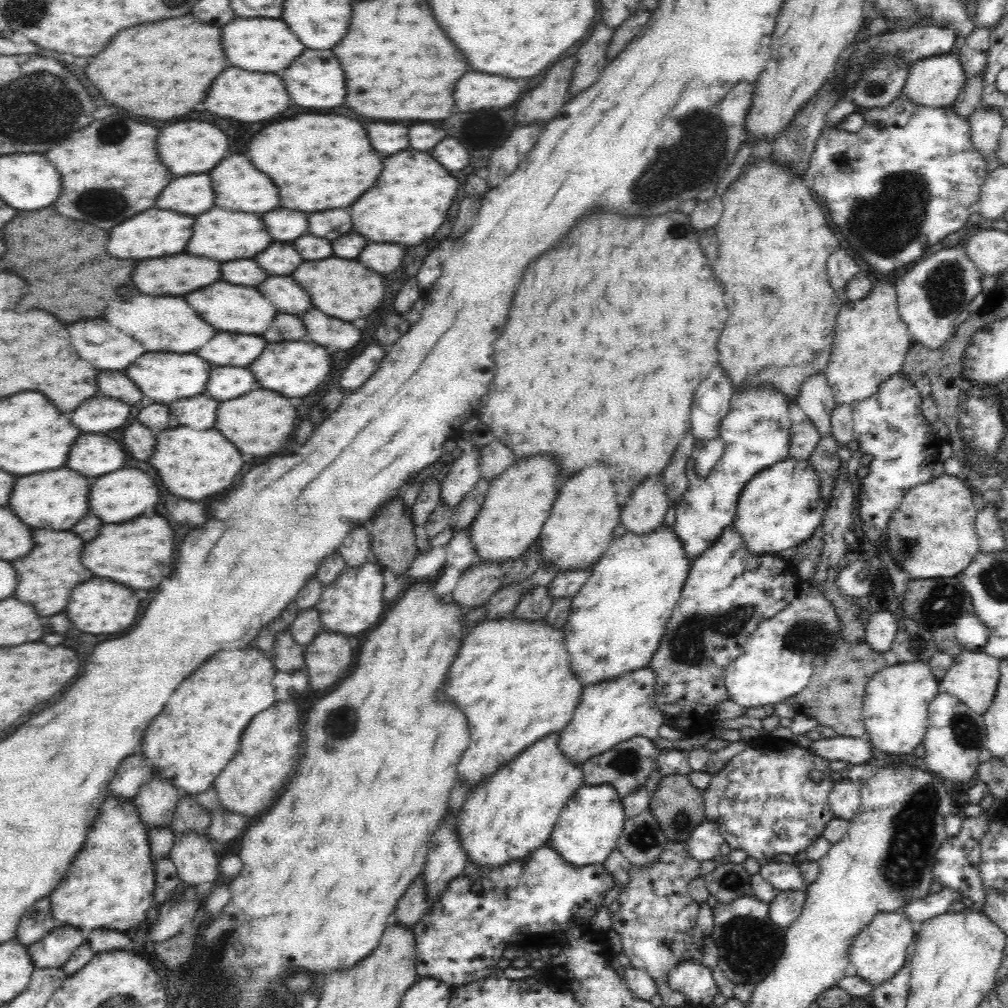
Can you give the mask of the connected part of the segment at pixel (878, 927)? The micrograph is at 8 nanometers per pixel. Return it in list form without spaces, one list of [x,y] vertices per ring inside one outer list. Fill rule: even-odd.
[[[875,912],[873,919],[854,935],[852,944],[848,947],[847,955],[852,973],[878,986],[880,982],[888,980],[902,968],[916,936],[917,930],[902,912]]]

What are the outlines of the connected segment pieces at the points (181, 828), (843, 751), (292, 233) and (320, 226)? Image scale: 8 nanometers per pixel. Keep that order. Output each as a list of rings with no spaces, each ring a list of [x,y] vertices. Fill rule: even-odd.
[[[186,793],[181,794],[179,797],[170,827],[178,837],[188,831],[206,833],[211,820],[211,811],[204,809],[194,796]]]
[[[835,736],[818,739],[810,743],[812,753],[826,758],[826,760],[840,760],[852,764],[866,763],[870,758],[873,746],[867,738],[852,738]]]
[[[276,208],[272,212],[266,212],[262,222],[274,242],[296,240],[306,230],[306,214],[286,208]]]
[[[334,208],[326,212],[314,212],[308,216],[308,232],[312,236],[320,236],[326,240],[334,240],[350,230],[350,214],[348,210]]]

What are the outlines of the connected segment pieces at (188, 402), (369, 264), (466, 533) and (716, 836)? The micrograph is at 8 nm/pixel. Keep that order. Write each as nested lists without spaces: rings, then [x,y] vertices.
[[[198,394],[192,398],[172,402],[168,410],[178,420],[180,426],[188,426],[194,430],[208,430],[214,424],[216,406],[218,406],[216,400],[210,400],[204,394]]]
[[[368,244],[362,248],[362,254],[358,256],[358,262],[364,264],[364,268],[388,274],[392,272],[402,258],[402,248],[394,244]]]
[[[470,524],[470,526],[458,530],[446,545],[445,568],[454,566],[466,572],[477,561],[476,547],[471,538],[472,526],[473,524]]]
[[[705,818],[688,838],[689,853],[700,862],[713,860],[719,855],[719,846],[724,842],[718,823]]]

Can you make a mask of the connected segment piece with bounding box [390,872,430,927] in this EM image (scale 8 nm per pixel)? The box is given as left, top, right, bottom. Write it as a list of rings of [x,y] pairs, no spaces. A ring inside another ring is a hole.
[[[421,872],[414,878],[410,888],[406,888],[406,892],[398,900],[396,910],[394,910],[394,914],[390,918],[398,920],[400,925],[408,925],[410,927],[422,918],[429,906],[426,881],[424,881],[424,873]]]

